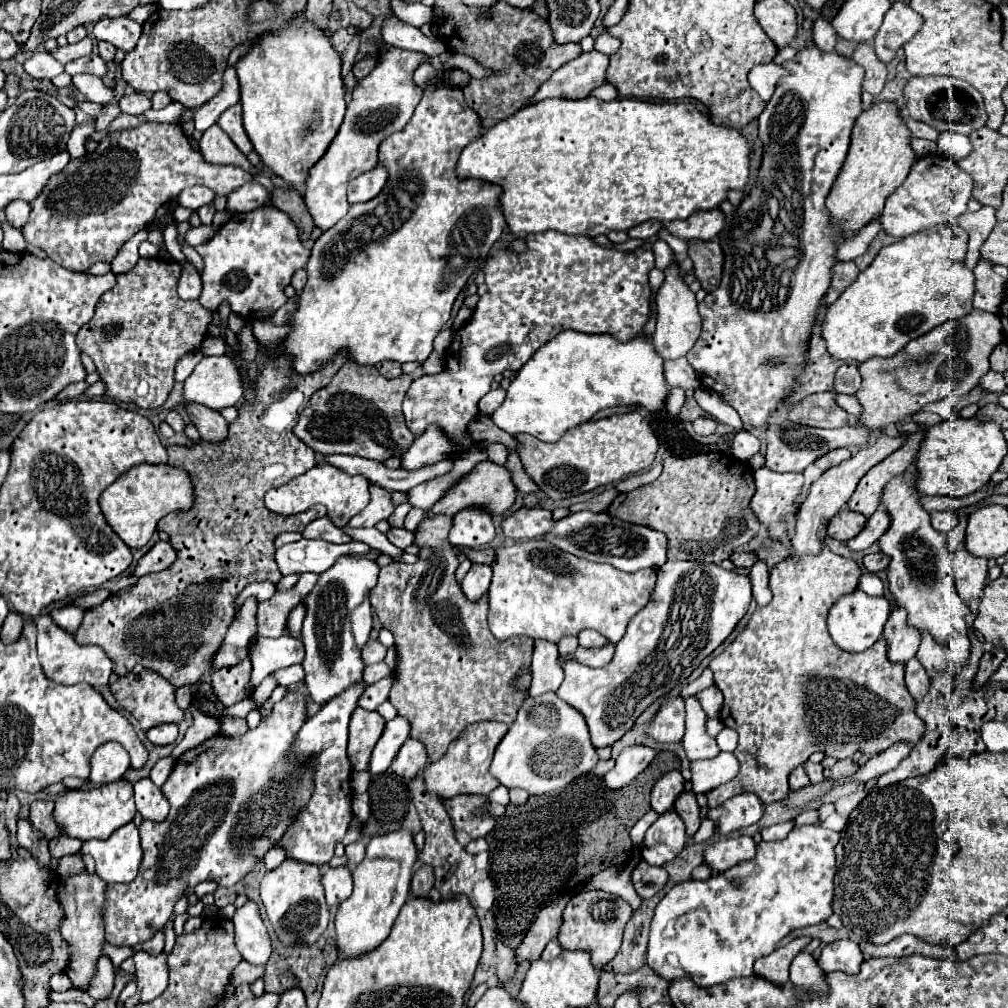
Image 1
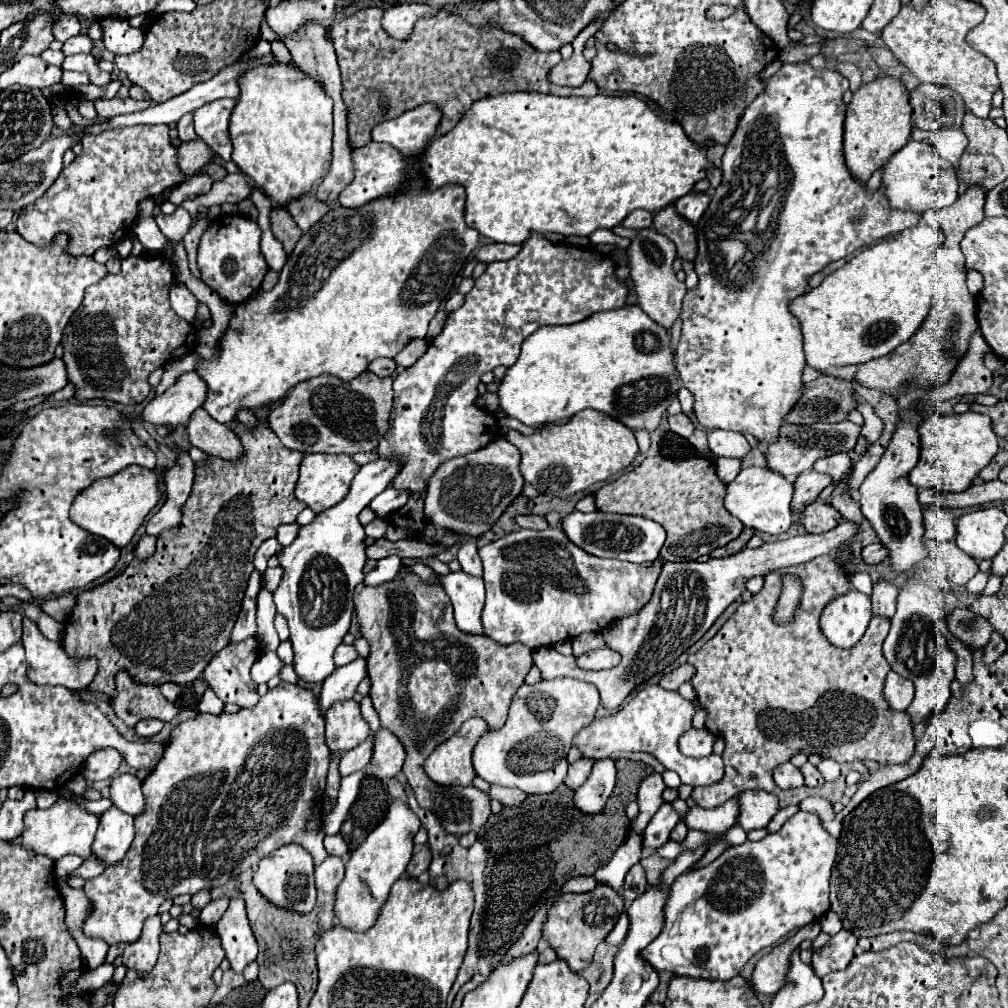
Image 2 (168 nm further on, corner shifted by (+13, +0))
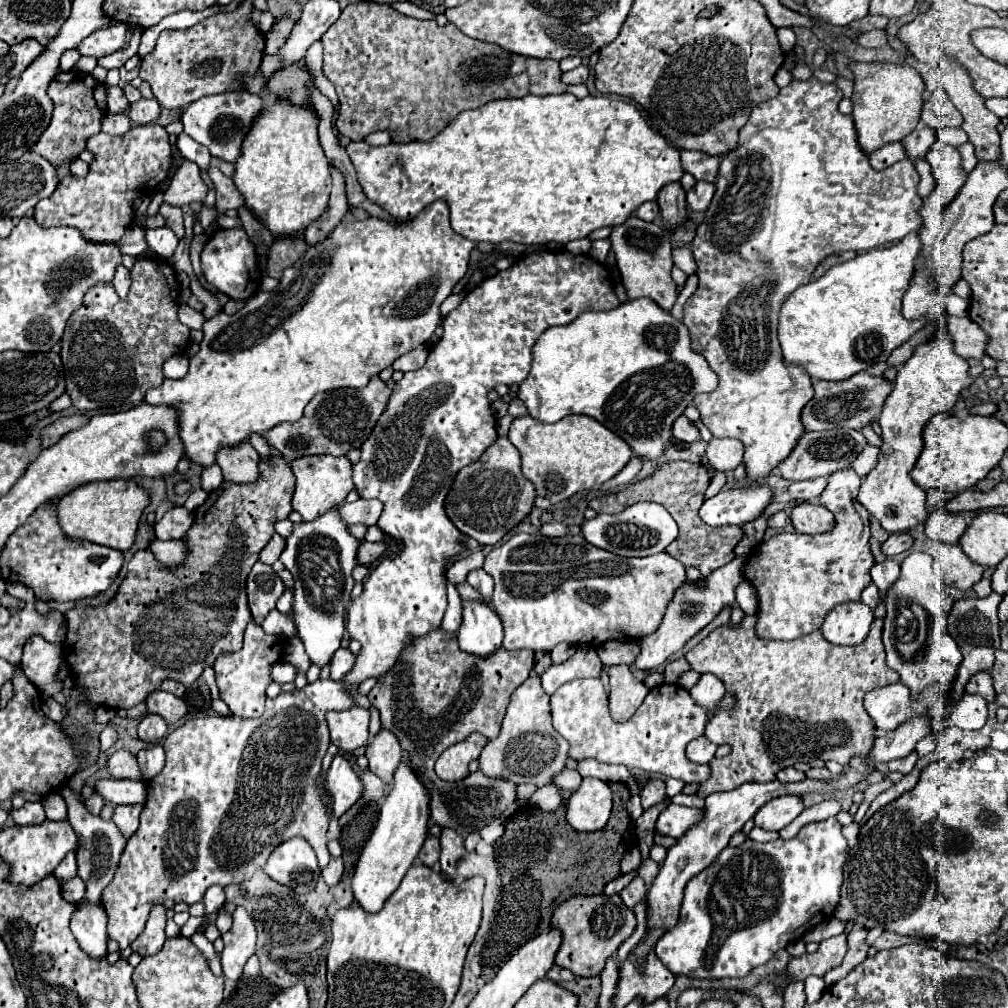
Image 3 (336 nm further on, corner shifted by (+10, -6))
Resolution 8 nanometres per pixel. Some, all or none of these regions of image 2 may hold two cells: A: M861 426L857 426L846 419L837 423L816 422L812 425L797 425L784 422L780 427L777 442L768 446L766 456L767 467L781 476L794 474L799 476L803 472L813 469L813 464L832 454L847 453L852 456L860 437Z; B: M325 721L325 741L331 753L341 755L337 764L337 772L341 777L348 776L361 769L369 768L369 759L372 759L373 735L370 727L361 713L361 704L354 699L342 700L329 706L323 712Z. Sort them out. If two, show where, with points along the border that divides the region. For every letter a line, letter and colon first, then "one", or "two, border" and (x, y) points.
A: one
B: two, border (371, 735), (356, 745), (341, 755)

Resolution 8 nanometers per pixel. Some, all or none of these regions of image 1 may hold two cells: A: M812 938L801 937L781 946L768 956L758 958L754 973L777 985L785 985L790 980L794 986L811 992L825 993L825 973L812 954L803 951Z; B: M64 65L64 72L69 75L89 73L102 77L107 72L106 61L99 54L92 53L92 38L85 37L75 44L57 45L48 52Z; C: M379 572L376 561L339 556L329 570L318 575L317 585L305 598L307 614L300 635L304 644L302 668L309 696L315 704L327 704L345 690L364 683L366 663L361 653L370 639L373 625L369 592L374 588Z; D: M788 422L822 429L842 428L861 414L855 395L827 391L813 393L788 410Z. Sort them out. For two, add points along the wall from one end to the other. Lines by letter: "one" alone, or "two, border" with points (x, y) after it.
A: two, border (802, 951), (790, 961), (788, 968), (790, 979)
B: two, border (91, 53), (70, 59), (64, 65)
C: one
D: two, border (836, 393), (833, 396), (834, 401), (851, 420)

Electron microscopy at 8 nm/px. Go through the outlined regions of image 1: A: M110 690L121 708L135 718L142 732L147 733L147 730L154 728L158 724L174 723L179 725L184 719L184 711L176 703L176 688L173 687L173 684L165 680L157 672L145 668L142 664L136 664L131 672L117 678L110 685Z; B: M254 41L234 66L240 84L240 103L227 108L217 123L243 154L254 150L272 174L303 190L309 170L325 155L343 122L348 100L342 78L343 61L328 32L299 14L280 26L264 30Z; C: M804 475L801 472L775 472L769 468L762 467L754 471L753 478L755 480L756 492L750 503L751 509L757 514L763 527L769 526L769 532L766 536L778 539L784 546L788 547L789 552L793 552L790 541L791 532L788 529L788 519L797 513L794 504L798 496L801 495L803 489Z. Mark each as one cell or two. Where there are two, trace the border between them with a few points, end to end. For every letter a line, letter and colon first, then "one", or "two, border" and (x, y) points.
A: one
B: two, border (240, 103), (242, 126), (254, 149)
C: one

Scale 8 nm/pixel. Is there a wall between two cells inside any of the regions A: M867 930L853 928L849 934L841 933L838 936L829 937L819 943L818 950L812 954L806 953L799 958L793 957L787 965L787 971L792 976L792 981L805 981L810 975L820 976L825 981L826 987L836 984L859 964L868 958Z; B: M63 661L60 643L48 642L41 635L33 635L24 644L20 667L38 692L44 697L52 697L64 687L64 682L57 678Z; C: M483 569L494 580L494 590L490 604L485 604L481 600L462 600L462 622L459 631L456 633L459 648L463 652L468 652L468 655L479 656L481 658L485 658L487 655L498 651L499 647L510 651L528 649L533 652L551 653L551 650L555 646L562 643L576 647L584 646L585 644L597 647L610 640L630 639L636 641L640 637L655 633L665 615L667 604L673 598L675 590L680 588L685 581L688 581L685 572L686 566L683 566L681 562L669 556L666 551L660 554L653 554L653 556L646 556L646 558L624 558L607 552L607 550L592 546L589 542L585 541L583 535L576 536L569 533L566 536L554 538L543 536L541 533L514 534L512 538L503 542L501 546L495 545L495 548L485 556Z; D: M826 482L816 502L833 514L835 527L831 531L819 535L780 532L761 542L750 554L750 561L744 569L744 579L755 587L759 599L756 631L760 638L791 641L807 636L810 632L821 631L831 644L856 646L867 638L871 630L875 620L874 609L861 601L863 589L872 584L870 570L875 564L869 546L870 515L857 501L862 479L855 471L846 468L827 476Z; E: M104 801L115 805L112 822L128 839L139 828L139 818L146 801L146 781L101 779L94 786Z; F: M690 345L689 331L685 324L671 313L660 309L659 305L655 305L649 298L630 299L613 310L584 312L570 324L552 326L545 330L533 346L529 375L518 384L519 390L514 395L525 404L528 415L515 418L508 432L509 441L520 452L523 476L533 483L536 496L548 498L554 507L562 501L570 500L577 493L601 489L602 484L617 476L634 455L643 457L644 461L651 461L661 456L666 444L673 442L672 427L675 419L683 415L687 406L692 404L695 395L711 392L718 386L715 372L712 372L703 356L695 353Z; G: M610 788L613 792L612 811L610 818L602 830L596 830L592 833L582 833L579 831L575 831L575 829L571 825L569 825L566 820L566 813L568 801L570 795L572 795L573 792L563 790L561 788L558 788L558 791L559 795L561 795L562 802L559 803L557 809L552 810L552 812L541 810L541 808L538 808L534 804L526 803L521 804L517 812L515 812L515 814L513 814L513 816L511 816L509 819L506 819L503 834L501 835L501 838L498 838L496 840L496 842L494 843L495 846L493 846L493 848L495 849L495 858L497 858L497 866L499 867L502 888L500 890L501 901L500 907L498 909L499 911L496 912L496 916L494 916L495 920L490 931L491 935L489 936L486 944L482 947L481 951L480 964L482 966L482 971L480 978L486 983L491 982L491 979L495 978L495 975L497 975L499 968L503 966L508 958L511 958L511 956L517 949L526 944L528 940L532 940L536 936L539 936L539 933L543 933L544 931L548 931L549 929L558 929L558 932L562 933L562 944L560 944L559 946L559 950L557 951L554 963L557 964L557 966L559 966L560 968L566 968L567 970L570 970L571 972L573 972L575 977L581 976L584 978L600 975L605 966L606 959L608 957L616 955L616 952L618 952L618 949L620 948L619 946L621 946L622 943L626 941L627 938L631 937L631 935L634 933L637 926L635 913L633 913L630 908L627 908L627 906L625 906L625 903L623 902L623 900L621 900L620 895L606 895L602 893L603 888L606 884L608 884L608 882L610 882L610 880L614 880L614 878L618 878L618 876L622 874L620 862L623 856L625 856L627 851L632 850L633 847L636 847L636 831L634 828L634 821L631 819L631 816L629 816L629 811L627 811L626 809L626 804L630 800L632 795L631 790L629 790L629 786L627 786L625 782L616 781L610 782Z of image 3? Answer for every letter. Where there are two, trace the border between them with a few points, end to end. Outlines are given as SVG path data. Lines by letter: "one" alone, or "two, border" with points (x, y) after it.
A: two, border (846, 935), (847, 948), (843, 959), (821, 976)
B: one
C: two, border (490, 604), (502, 625), (502, 646)
D: two, border (860, 601), (849, 601), (836, 605), (823, 619), (820, 630)
E: two, border (143, 805), (120, 804), (115, 806)
F: two, border (528, 415), (546, 423), (570, 414), (594, 417), (618, 435), (634, 454)
G: two, border (602, 893), (578, 894), (565, 899), (550, 915), (550, 928)

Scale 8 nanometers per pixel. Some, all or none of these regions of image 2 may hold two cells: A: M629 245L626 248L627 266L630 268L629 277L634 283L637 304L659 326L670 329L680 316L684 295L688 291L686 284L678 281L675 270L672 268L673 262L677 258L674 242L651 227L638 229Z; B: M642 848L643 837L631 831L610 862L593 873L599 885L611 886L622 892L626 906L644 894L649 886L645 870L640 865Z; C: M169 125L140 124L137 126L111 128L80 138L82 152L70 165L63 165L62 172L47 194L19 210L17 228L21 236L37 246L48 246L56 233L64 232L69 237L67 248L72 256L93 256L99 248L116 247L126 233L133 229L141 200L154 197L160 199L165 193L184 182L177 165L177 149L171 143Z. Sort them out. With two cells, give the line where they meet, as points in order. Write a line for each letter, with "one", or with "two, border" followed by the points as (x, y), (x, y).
A: one
B: two, border (639, 863), (636, 863), (626, 873), (622, 884), (622, 891)
C: one

